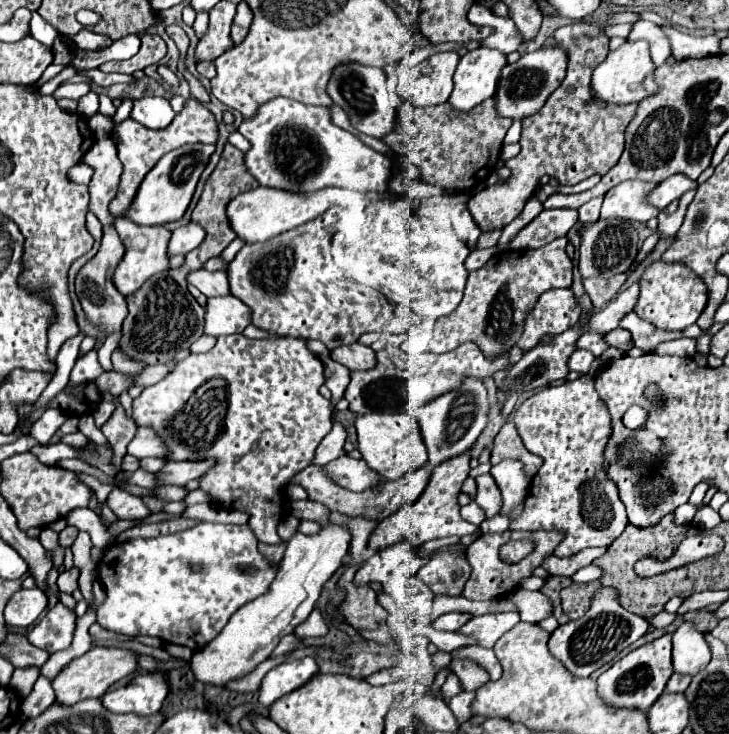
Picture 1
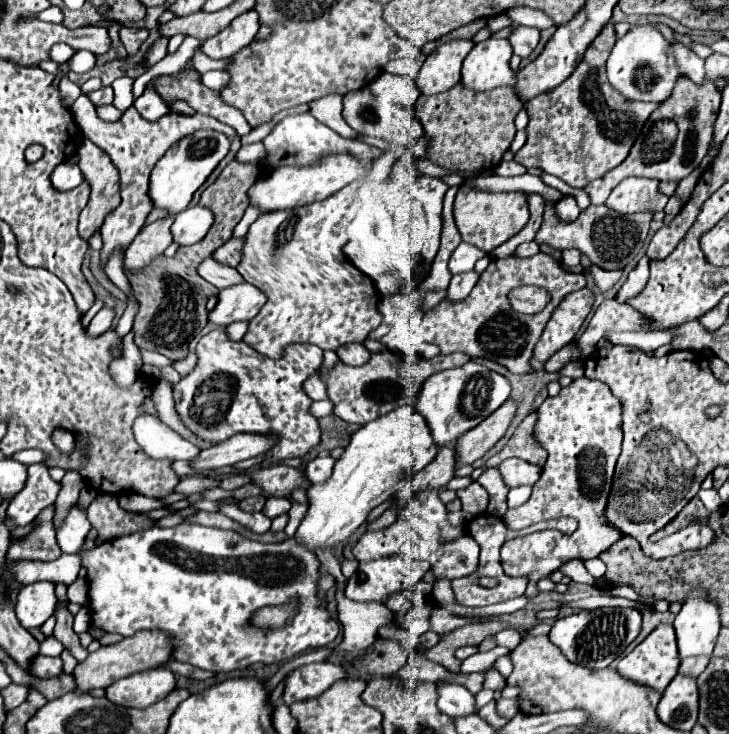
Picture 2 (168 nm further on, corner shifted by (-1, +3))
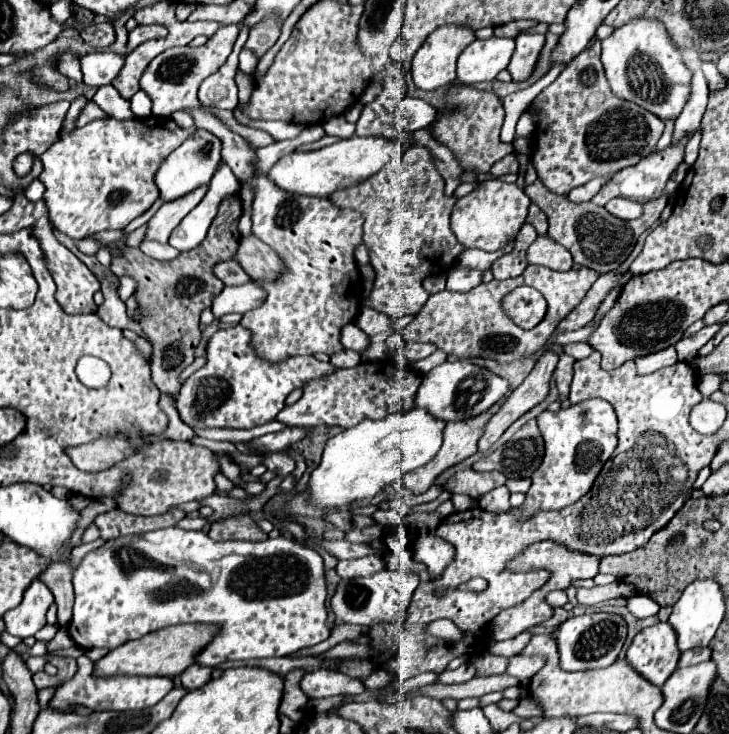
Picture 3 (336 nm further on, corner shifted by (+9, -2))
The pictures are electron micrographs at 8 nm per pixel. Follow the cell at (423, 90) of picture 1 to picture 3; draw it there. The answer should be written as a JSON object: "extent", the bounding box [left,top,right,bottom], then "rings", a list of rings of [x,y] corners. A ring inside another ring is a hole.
{"extent":[412,26,476,92],"rings":[[[442,26],[436,32],[432,32],[412,60],[412,80],[416,88],[430,92],[452,84],[456,80],[456,60],[462,54],[462,50],[474,40],[476,40],[474,30],[462,26]]]}

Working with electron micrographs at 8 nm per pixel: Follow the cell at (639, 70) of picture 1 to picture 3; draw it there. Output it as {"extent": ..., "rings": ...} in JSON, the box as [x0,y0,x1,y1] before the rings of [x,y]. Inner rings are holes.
{"extent":[602,18,690,120],"rings":[[[638,18],[602,40],[602,64],[614,96],[634,102],[662,120],[676,118],[690,92],[690,70],[658,20]]]}

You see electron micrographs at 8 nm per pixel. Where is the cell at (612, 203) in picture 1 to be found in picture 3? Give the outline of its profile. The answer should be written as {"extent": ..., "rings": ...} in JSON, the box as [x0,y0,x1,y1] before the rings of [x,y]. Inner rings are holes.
{"extent":[606,198,642,220],"rings":[[[612,198],[606,204],[606,210],[622,220],[634,220],[642,214],[642,206],[636,200],[628,200],[628,198]]]}

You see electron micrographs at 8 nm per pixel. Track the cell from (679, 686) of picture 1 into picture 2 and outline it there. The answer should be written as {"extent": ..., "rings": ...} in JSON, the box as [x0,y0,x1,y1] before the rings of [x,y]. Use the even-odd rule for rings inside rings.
{"extent":[680,655,710,677],"rings":[[[700,655],[696,659],[684,659],[680,663],[680,673],[690,675],[690,677],[698,677],[706,669],[708,663],[710,663],[710,657],[704,657],[704,655]]]}

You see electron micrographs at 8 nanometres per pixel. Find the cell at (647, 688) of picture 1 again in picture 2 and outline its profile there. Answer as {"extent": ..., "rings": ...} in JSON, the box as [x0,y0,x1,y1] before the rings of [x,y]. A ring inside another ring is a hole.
{"extent":[618,623,680,691],"rings":[[[660,623],[640,645],[634,647],[634,651],[630,651],[620,663],[618,663],[618,673],[624,675],[626,679],[632,679],[640,685],[652,687],[656,691],[664,691],[668,687],[668,683],[674,679],[674,675],[678,673],[678,665],[680,665],[680,655],[676,651],[676,635],[674,635],[674,627],[668,623]]]}

